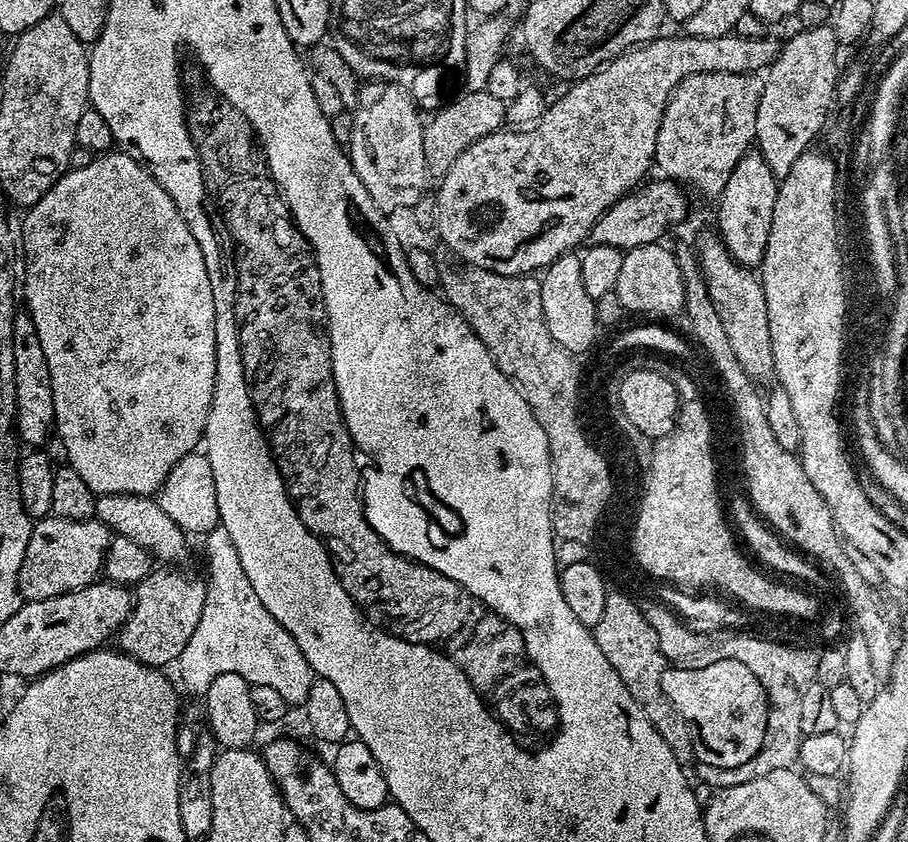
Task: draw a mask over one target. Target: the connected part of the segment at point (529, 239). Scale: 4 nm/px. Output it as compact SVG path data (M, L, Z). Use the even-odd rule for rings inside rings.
M661 34L648 44L638 44L636 47L622 53L622 55L615 56L604 67L599 68L597 72L592 72L586 78L575 81L569 87L572 89L561 100L553 99L549 103L548 109L542 114L540 121L531 125L527 130L501 130L499 132L492 132L486 138L482 138L478 142L474 142L466 150L462 150L462 154L458 154L458 158L454 162L454 166L450 166L450 170L446 170L443 176L439 177L438 184L440 184L440 189L436 188L434 192L436 196L436 225L434 232L440 235L441 242L450 251L456 252L456 256L460 259L460 262L474 268L490 270L494 274L522 276L547 268L559 256L569 255L573 250L576 250L576 247L579 249L591 237L592 228L598 222L598 218L602 218L602 214L606 214L606 210L610 210L610 206L614 206L624 196L629 195L645 179L643 176L648 171L653 171L656 158L658 126L662 122L662 114L666 110L668 100L672 96L672 91L686 77L694 76L698 72L729 72L730 74L763 73L768 65L776 59L781 50L781 45L768 40L769 38L742 38L735 34L729 34L719 36L715 40L714 38L698 38L697 36L689 36L687 34L679 35L667 36L667 34Z

